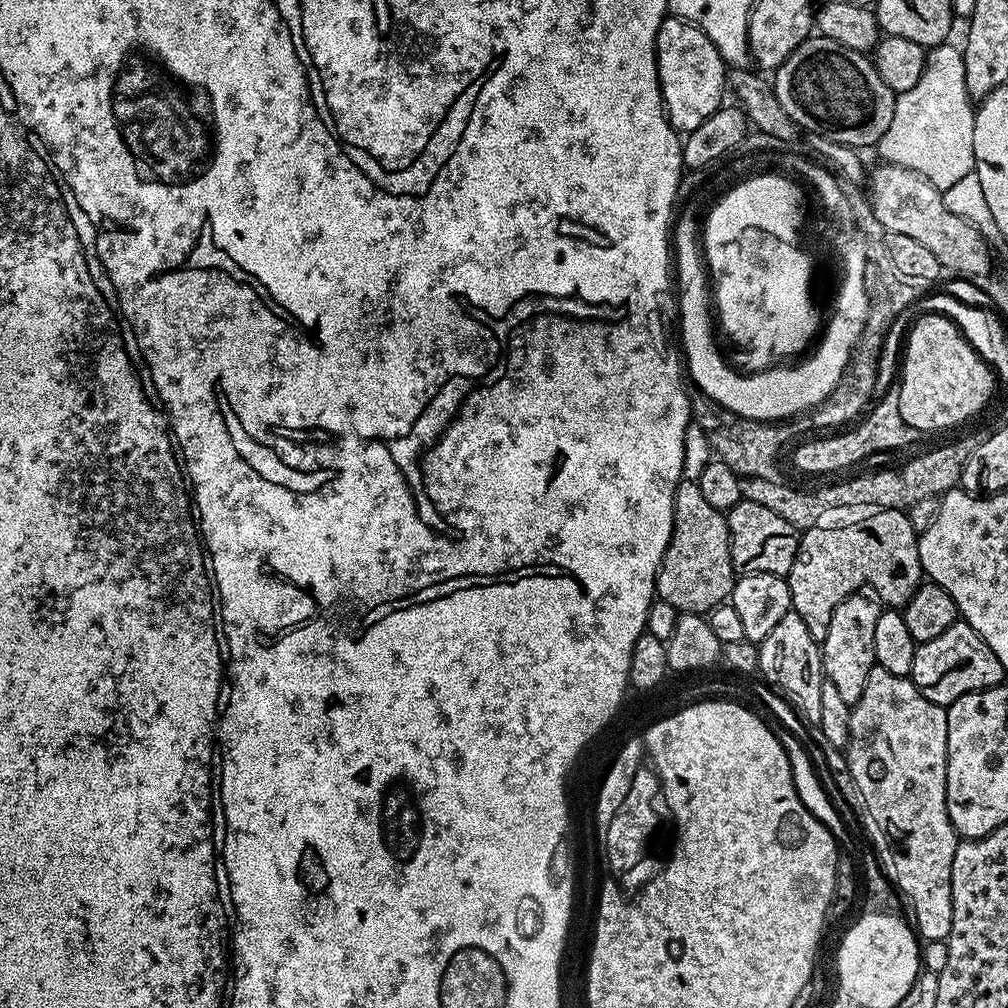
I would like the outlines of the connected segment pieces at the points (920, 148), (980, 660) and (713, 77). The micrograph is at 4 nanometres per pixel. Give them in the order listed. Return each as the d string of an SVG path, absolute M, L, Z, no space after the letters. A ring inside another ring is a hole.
M952 42L937 44L927 53L924 61L922 78L910 90L899 93L894 106L894 118L890 118L890 126L886 126L886 134L882 134L878 145L879 159L886 164L897 164L906 170L914 170L922 178L926 178L936 189L943 192L952 187L954 182L962 182L973 175L976 167L974 158L974 122L976 113L974 101L966 90L966 66L964 53Z
M957 622L950 626L950 630L942 630L938 638L917 644L910 679L927 700L947 706L962 698L962 694L1005 683L1004 676L1006 670L1002 662L998 662L998 654L994 654L994 650L990 650L990 646L986 646L986 642L968 624Z
M671 14L664 17L656 39L656 77L664 99L664 112L668 123L677 133L687 134L698 130L710 114L714 114L725 103L728 68L722 54L702 34L697 24L682 20Z

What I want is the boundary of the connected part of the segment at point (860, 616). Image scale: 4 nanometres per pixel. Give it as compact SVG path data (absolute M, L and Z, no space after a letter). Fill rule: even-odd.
M859 591L847 596L838 606L838 610L834 610L834 618L830 618L830 626L822 642L825 677L834 682L838 694L842 694L842 698L850 706L857 704L862 698L866 690L866 678L870 678L870 670L877 667L874 626L878 626L881 611L882 605L875 595Z

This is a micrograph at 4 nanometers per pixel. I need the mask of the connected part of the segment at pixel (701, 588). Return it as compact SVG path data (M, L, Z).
M681 479L674 494L674 522L672 523L672 537L660 564L660 571L656 574L656 594L659 599L670 602L676 611L698 612L707 614L719 604L725 603L731 597L732 588L736 585L738 573L732 567L730 558L730 534L728 533L728 518L725 513L714 510L706 498L702 498L702 490L695 480Z

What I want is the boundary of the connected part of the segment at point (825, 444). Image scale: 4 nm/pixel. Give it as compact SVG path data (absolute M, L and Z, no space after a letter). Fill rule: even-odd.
M894 381L882 397L871 407L871 410L856 424L852 430L844 433L824 434L822 438L814 438L802 443L792 454L792 462L796 469L806 474L830 474L844 470L868 456L884 450L904 448L918 440L924 434L903 421L899 409L899 381Z

